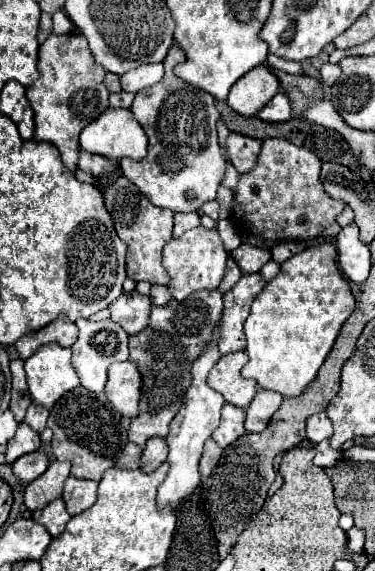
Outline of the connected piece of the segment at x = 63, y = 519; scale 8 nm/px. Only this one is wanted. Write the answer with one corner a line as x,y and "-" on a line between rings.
62,498
50,502
44,510
32,512
32,516
34,516
34,520
36,520
38,524
42,524
54,538
64,532
66,524
68,524
68,520
70,520
70,514
68,514
66,504
64,504

